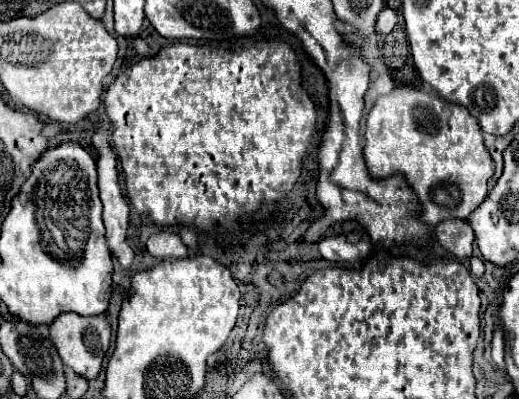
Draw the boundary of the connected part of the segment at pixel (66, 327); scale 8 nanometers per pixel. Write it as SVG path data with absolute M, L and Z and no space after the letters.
M65 312L59 314L51 324L49 324L49 334L53 344L57 346L57 352L63 360L65 366L69 366L71 370L75 370L75 374L81 374L85 378L95 378L101 370L101 362L103 356L109 348L109 340L111 340L111 326L105 318L105 314L99 316L81 316L81 314L73 314L73 312Z

